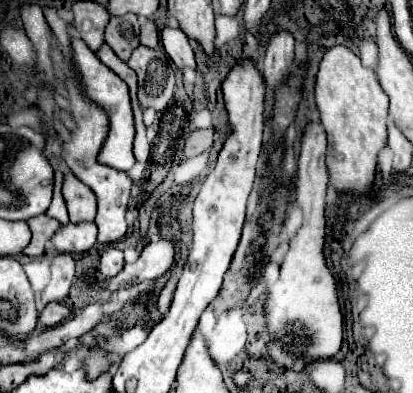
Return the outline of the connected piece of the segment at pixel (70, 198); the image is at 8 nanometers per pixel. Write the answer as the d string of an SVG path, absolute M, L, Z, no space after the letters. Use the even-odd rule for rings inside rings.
M69 171L63 179L63 199L67 203L71 223L95 219L95 193L85 183L75 179L75 175Z

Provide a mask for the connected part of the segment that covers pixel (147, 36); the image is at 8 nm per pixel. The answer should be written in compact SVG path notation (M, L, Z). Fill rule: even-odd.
M145 21L145 25L141 27L141 33L139 33L139 41L141 41L141 45L145 45L149 49L159 47L159 31L153 21Z

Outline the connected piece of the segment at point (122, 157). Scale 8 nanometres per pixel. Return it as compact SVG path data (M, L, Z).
M71 33L71 51L73 51L75 69L81 75L83 95L87 95L87 99L91 103L101 107L109 119L109 133L97 153L97 161L103 165L109 165L113 169L119 169L119 171L129 171L135 165L135 155L133 155L135 127L133 127L133 113L131 113L127 85L119 77L115 77L115 73L111 73L107 67L103 67L103 63L99 63L99 59L95 57L95 53L75 33Z

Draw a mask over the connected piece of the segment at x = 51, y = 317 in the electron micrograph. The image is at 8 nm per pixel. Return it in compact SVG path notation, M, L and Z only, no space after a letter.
M47 303L41 311L39 311L39 321L47 327L55 327L59 325L65 317L69 317L69 307L61 305L61 303Z

